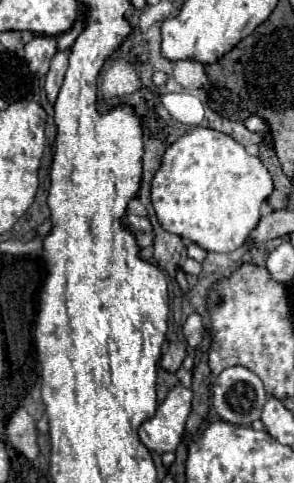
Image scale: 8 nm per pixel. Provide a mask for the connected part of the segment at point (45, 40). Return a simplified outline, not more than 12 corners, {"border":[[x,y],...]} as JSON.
{"border":[[37,35],[25,45],[29,69],[47,73],[57,37]]}

